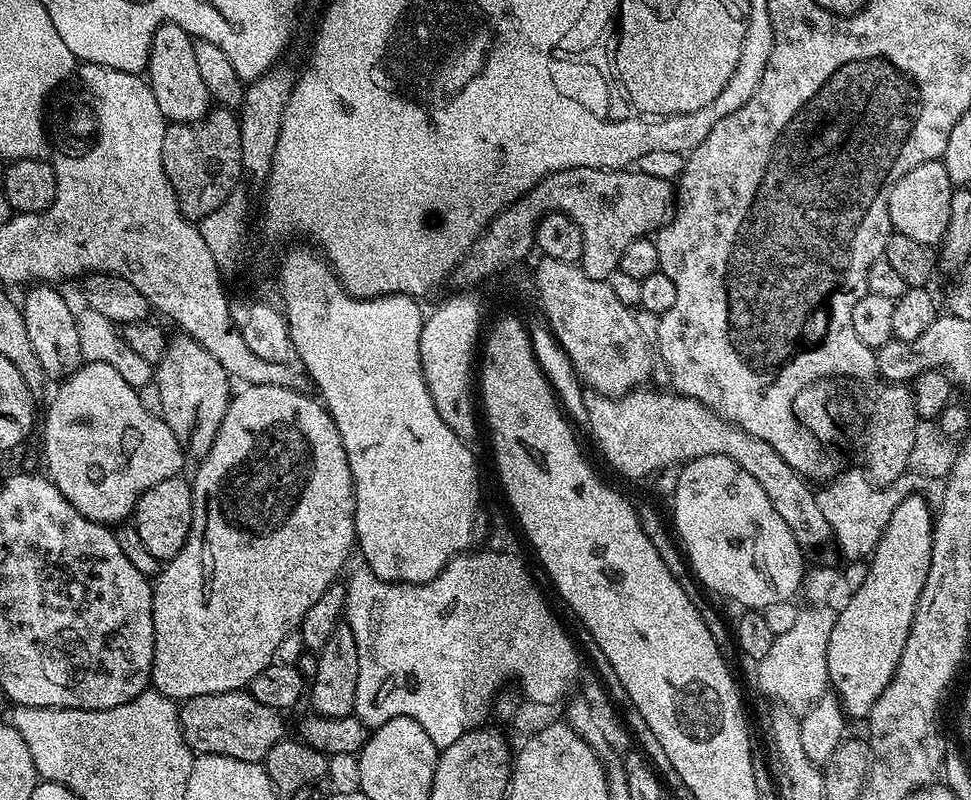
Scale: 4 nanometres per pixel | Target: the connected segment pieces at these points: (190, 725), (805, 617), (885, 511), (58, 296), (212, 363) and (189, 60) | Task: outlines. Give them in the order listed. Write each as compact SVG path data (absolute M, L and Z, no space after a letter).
M248 690L190 697L179 705L179 710L184 740L193 753L201 756L218 754L255 764L263 761L265 754L286 736L284 720L280 717L283 715L275 708L262 706Z
M816 602L811 606L800 608L798 618L791 630L776 637L770 646L766 658L755 665L756 680L760 688L768 696L777 696L779 703L789 712L803 714L817 701L824 691L829 691L828 663L826 662L826 646L830 646L830 630L834 630L837 609L827 608L824 602Z
M859 467L847 468L837 472L833 479L821 487L824 489L816 492L816 501L818 510L822 510L822 518L830 522L835 543L840 543L844 551L844 560L863 561L871 557L876 543L882 538L896 505L902 499L902 492L896 486L878 488Z
M32 286L22 299L22 311L26 322L26 334L34 345L34 354L38 356L38 366L42 366L49 381L63 382L73 376L85 363L78 334L78 316L68 305L68 300L56 286Z
M176 334L169 339L162 358L154 365L154 383L161 398L161 417L166 426L170 426L174 438L189 457L204 457L218 434L230 399L230 378L226 370L222 370L222 362L194 338Z
M165 22L152 35L146 79L152 87L154 102L158 102L158 110L162 110L165 121L193 124L195 120L202 120L208 115L210 97L206 90L206 82L202 82L202 74L198 71L194 59L194 40L186 30L182 30L182 26Z

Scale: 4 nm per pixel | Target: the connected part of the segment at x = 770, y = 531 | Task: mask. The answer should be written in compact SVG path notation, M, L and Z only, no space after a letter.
M703 456L697 460L689 460L680 469L676 491L671 493L670 500L679 547L695 579L709 593L712 591L720 596L729 596L730 599L744 604L740 606L748 610L763 610L774 606L774 602L792 600L795 592L797 595L801 591L806 575L805 553L798 542L794 542L790 526L786 526L778 510L770 506L766 490L762 490L754 477L742 470L742 466L725 456Z

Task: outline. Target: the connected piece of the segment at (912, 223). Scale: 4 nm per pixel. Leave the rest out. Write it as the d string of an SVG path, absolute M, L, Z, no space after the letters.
M943 159L914 166L914 170L903 176L894 186L894 190L890 190L890 222L893 229L906 234L906 238L915 238L923 244L939 245L948 233L953 191L954 185L950 182L950 174L946 174Z

